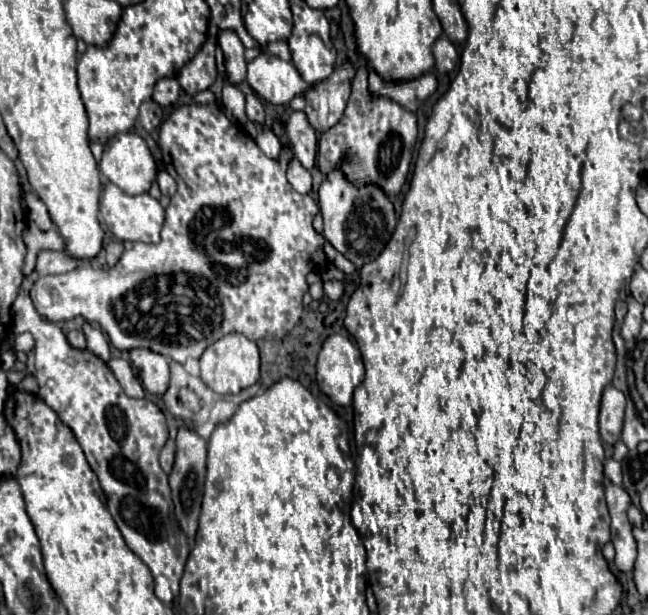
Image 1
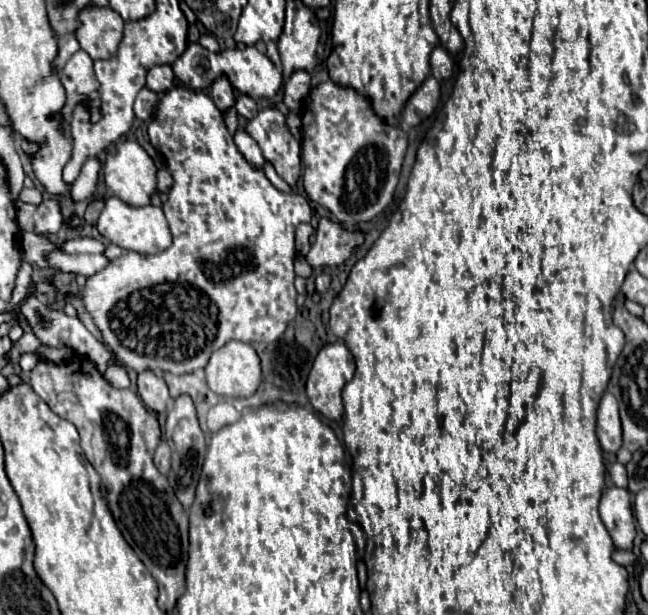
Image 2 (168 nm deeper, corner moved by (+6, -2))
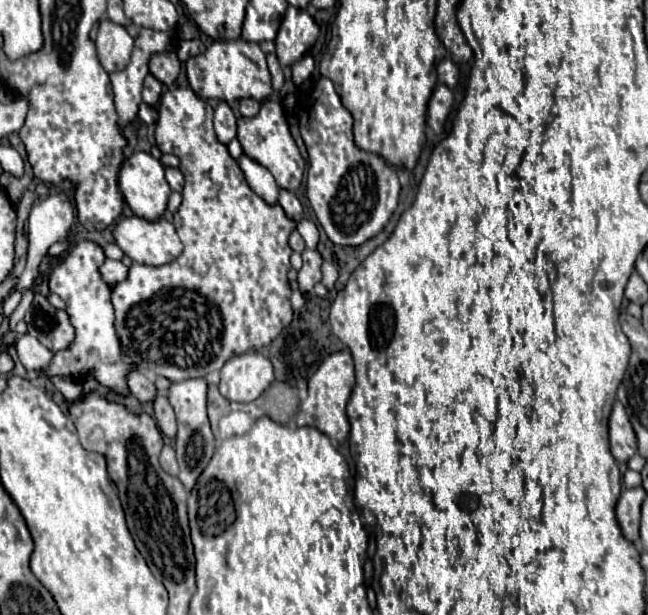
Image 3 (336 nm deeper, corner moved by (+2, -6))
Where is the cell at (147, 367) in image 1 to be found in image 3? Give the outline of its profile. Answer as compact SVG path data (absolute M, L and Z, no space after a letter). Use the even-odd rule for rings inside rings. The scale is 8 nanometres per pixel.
M158 394L154 398L154 418L160 426L160 430L168 436L174 438L176 436L176 418L174 418L174 410L168 402L168 398L164 394Z

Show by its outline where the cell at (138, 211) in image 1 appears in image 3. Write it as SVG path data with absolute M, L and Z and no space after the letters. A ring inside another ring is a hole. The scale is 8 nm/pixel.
M120 218L112 234L122 252L140 264L160 266L174 260L182 252L178 234L166 218Z

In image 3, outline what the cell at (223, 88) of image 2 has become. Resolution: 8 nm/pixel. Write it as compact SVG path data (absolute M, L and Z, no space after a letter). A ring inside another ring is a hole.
M220 100L216 106L216 114L214 114L214 130L218 134L218 138L228 144L234 136L236 136L236 116L232 112L232 108Z

